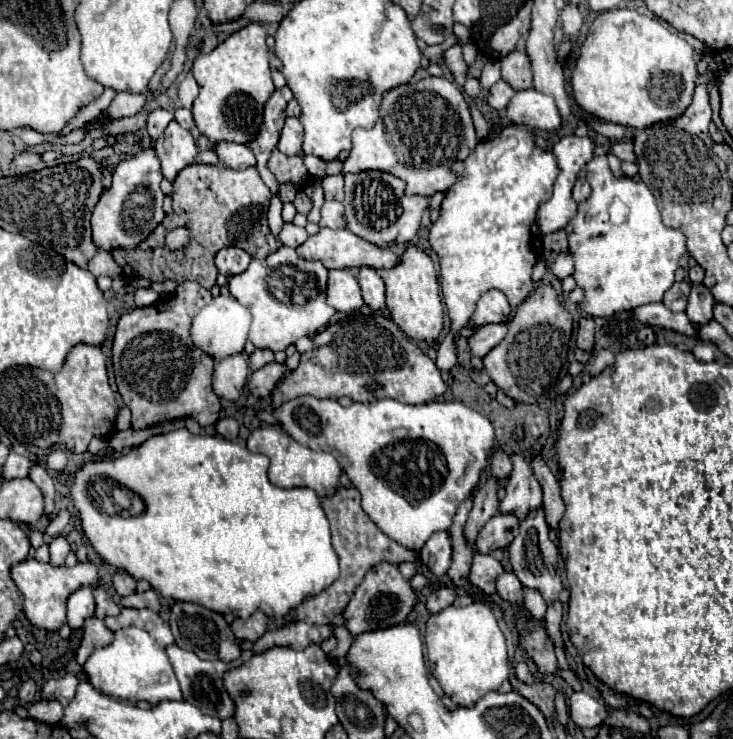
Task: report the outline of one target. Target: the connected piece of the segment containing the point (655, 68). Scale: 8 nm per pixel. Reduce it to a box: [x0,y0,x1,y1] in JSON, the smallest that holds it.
[571,10,697,130]

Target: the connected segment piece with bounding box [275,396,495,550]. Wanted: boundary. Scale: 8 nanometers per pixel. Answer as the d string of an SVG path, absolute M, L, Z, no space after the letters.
M301 396L285 402L275 416L299 444L331 452L361 492L369 518L409 550L421 550L431 534L449 530L457 506L477 488L495 440L491 422L463 402L415 406L383 398L343 408L337 400Z

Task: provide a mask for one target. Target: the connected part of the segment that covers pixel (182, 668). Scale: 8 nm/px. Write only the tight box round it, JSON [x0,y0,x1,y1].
[167,644,253,720]

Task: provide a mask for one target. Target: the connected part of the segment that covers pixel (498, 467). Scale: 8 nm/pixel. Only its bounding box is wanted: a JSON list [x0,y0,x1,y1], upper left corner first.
[491,450,513,478]

